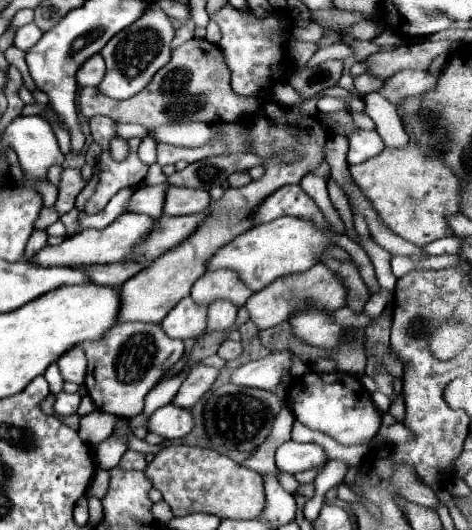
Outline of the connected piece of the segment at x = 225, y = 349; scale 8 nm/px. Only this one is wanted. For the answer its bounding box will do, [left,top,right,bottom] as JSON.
[218,340,242,360]

